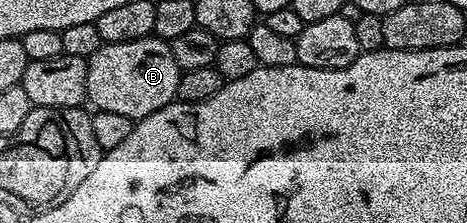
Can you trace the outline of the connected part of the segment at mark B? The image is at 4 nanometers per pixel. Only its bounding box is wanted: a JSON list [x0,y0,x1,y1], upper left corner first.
[86,36,183,121]

